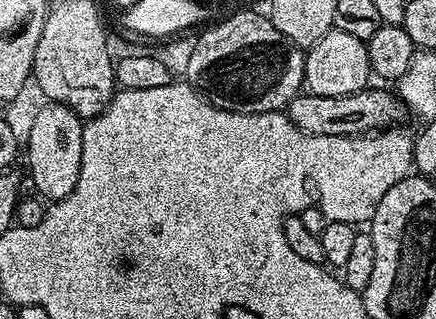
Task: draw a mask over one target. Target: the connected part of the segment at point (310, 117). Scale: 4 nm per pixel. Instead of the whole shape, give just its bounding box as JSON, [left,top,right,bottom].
[287,87,405,137]

